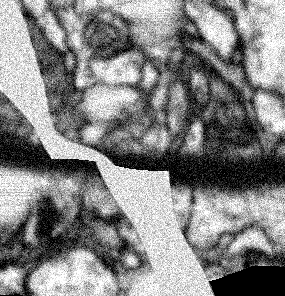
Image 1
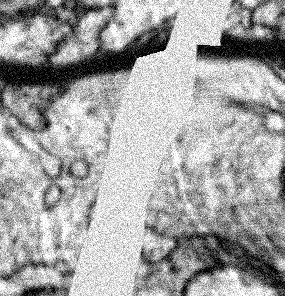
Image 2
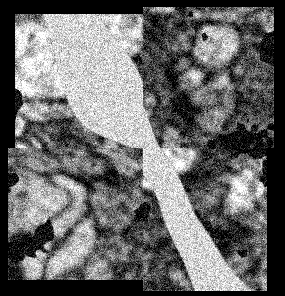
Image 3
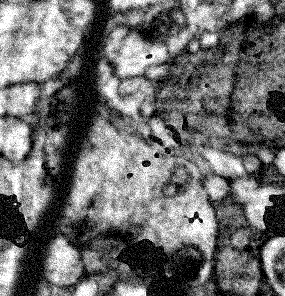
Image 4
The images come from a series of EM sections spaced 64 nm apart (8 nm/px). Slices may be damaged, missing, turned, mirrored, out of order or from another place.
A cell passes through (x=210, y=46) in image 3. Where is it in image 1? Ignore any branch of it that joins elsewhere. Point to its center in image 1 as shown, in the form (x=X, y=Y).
(x=121, y=70)

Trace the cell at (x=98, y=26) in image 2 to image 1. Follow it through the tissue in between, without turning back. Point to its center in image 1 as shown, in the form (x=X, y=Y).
(x=216, y=28)

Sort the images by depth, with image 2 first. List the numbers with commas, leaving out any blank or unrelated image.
2, 1, 4, 3

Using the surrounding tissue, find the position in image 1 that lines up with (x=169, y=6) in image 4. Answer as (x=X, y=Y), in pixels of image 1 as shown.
(x=98, y=14)

